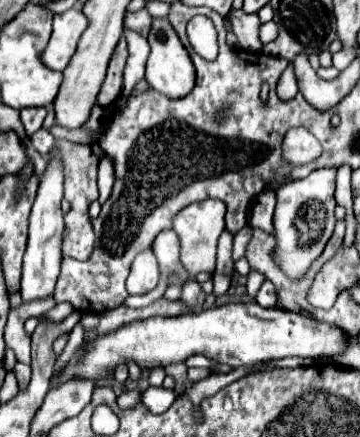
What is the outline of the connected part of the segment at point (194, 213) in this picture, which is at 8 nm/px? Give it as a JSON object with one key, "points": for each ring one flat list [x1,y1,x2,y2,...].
{"points":[[202,200,202,202,194,202,186,208,182,208,172,222,172,230,178,234,180,238,180,262,184,266,184,270,188,272,186,280,176,280,174,276,170,276,168,286,184,286,184,282,190,282,196,278,196,274,200,272,212,272,214,264,216,264,216,242,220,232,224,230,224,214,226,214,226,204,222,200]]}

